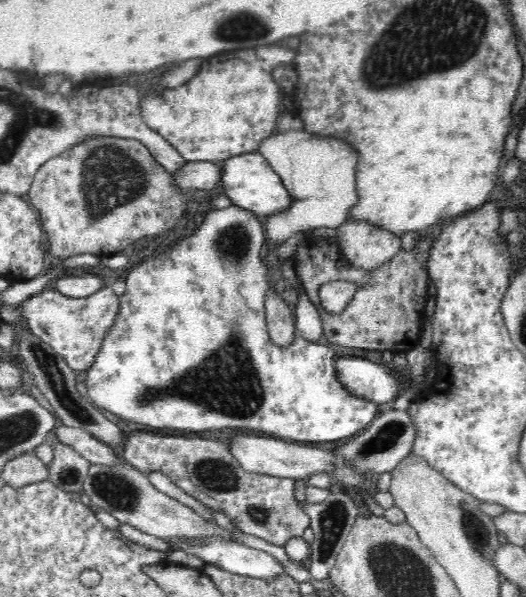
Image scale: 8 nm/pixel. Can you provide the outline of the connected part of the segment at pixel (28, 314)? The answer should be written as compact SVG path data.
M107 286L87 298L69 298L47 287L20 306L22 320L30 331L55 350L71 370L89 370L119 314L119 296Z

